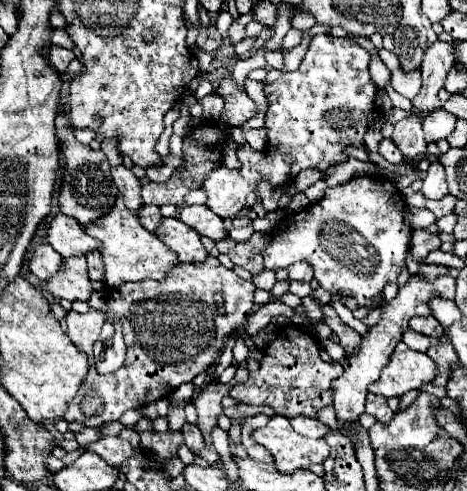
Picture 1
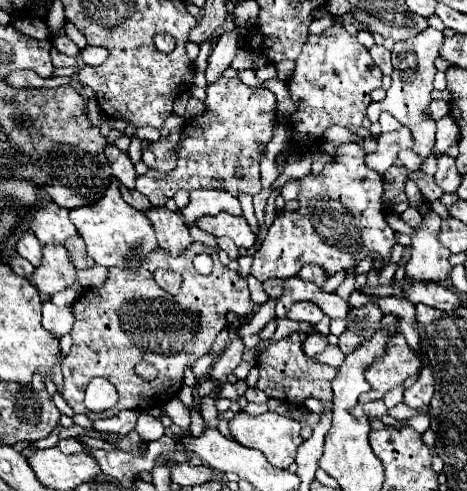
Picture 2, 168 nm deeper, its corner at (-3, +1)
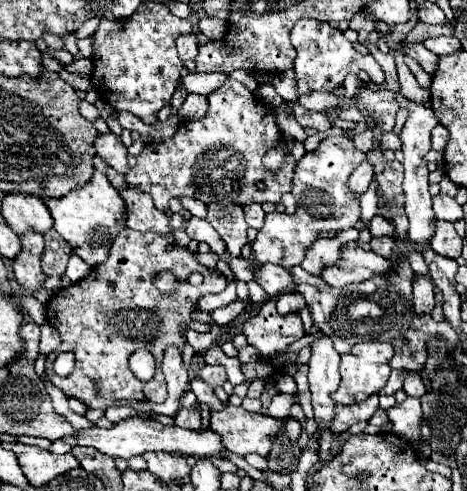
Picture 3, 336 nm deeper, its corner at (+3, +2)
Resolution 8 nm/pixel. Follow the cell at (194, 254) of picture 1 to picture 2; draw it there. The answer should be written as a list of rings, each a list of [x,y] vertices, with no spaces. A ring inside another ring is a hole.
[[[152,206],[150,210],[144,212],[154,228],[156,240],[160,248],[168,250],[172,256],[180,254],[188,244],[192,244],[192,238],[188,234],[188,226],[184,224],[182,214],[172,212],[164,206]]]

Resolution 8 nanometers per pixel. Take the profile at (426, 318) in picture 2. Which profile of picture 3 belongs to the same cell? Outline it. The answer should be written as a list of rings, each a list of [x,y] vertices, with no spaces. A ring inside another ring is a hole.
[[[416,277],[414,281],[414,313],[426,315],[434,309],[434,291],[428,277]]]

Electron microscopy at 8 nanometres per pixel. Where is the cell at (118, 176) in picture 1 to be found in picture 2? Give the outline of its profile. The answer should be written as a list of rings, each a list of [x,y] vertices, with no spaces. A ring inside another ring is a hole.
[[[106,146],[104,150],[110,166],[112,166],[112,172],[114,176],[128,188],[128,190],[134,190],[134,178],[136,178],[136,170],[134,170],[134,164],[130,160],[130,156],[116,148],[116,146]]]

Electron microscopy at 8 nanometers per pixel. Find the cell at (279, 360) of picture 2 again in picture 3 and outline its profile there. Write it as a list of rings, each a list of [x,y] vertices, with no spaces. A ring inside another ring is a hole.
[[[268,299],[256,309],[256,313],[244,323],[242,331],[248,337],[248,343],[258,349],[260,361],[270,363],[274,367],[274,377],[282,373],[278,371],[280,365],[276,363],[278,353],[282,353],[288,345],[304,337],[300,315],[292,313],[290,317],[280,317],[274,309],[272,299]]]

